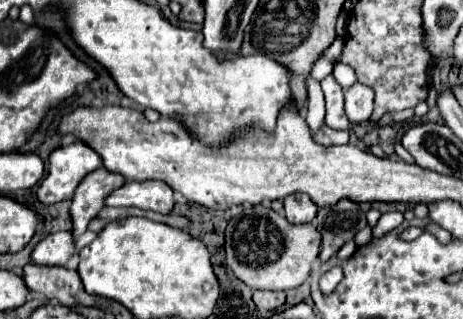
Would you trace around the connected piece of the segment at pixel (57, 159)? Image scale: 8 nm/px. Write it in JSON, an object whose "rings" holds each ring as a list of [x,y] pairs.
{"rings":[[[75,140],[65,148],[57,148],[49,154],[47,178],[37,188],[37,198],[43,204],[55,204],[73,196],[77,184],[91,170],[101,166],[101,158],[85,142]]]}

